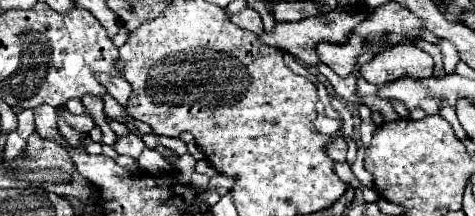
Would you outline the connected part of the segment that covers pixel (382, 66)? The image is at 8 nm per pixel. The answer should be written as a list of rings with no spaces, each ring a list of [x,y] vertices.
[[[399,44],[385,48],[359,72],[375,86],[385,84],[387,80],[395,80],[395,76],[429,78],[433,76],[433,58],[413,44]]]

